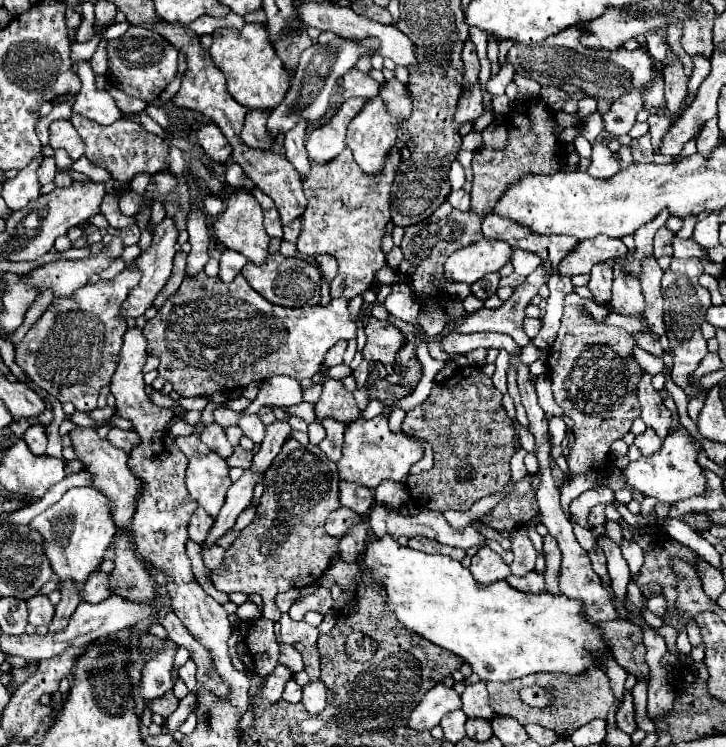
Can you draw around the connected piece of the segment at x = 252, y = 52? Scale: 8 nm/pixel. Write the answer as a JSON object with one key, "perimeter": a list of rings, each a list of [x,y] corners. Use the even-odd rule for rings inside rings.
{"perimeter":[[[246,23],[240,31],[222,27],[216,29],[212,37],[214,43],[210,47],[210,57],[214,65],[226,75],[228,93],[246,109],[272,111],[278,107],[290,87],[290,75],[286,69],[282,69],[282,61],[276,57],[272,43],[266,41],[266,27],[256,23]]]}

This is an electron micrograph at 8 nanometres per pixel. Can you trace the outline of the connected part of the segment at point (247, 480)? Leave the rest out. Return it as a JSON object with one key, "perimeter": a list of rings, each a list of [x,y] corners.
{"perimeter":[[[244,471],[244,475],[230,485],[228,493],[226,493],[226,503],[220,509],[218,517],[214,519],[214,527],[210,529],[206,541],[202,543],[204,547],[212,547],[226,531],[230,531],[238,519],[238,515],[248,507],[248,503],[252,501],[254,495],[254,485],[258,481],[258,473],[250,473]]]}

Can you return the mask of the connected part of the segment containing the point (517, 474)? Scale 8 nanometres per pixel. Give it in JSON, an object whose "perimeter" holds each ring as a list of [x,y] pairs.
{"perimeter":[[[518,449],[514,455],[512,455],[512,481],[518,481],[526,475],[526,467],[524,467],[524,455],[526,455],[526,449]]]}

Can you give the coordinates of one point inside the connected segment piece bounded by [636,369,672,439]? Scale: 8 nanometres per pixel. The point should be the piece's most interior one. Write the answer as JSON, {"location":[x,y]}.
{"location":[654,414]}

